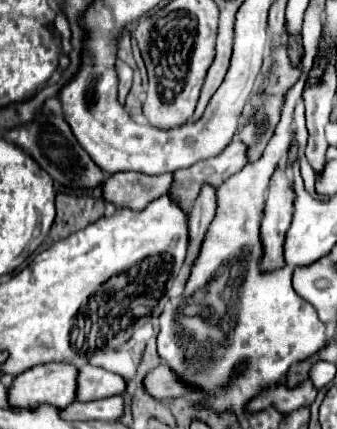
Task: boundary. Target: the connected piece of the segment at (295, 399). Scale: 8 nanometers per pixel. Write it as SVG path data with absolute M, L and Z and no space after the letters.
M307 380L303 382L303 388L285 388L283 384L275 384L259 392L255 398L247 402L247 412L261 412L265 408L275 408L277 412L293 412L293 408L301 408L303 404L313 404L317 396L315 386Z

